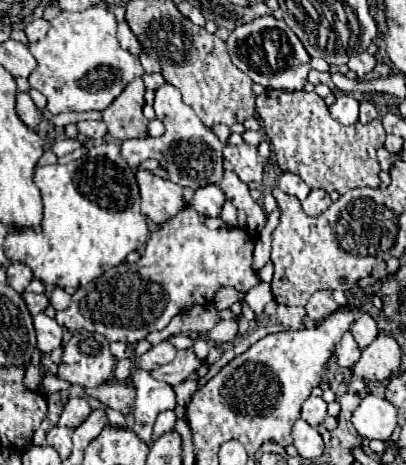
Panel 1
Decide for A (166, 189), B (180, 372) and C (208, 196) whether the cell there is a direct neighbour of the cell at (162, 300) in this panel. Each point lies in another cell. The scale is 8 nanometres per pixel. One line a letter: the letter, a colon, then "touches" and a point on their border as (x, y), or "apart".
A: touches (171, 217)
B: apart
C: touches (196, 211)

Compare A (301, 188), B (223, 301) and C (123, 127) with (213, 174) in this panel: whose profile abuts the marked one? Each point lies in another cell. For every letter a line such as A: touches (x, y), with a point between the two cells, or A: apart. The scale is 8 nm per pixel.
A: apart
B: apart
C: touches (133, 138)

